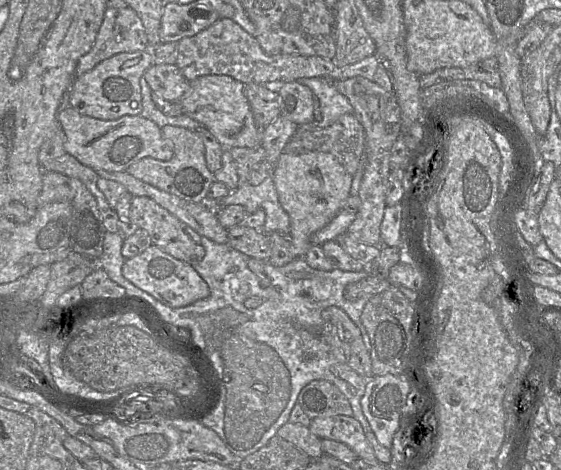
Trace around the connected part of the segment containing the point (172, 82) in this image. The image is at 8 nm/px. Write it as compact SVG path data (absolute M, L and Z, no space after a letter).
M153 64L144 72L143 79L152 92L172 103L179 102L190 86L175 64Z

